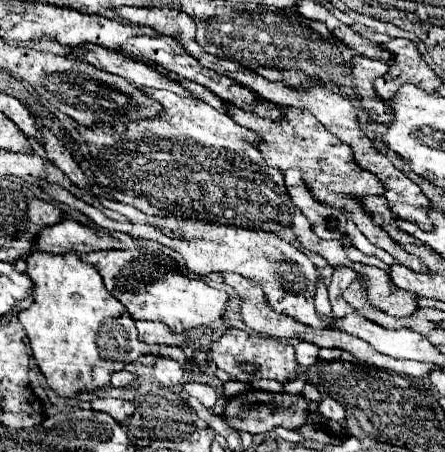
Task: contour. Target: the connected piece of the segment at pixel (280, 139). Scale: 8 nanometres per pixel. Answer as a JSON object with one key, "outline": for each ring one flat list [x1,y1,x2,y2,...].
{"outline":[[228,105,228,115,242,127,254,131,260,137,260,153,266,161,266,165,270,165,272,169,290,169,296,167,302,173,302,181,304,185,310,189,310,193,314,195,316,201,330,205,332,209,344,209,350,213,350,219,354,221,354,225,358,225,360,233,372,241,372,245,384,249,386,253,390,253,396,263,410,267,414,271,428,271,422,267,422,261,416,259,414,255,408,255,400,245,396,245,394,241,390,241,390,237,374,223,374,219,360,207,360,203,356,199,350,199,348,195,382,195,384,187,382,183,368,171,360,169,354,163,354,157,350,153,350,147,344,145,342,141,338,141,334,135,326,133,326,129,318,123,318,119,314,115,310,115,306,109,298,109,298,107,278,107,282,117,278,121,266,119,266,117,258,117,256,113,238,109]]}

